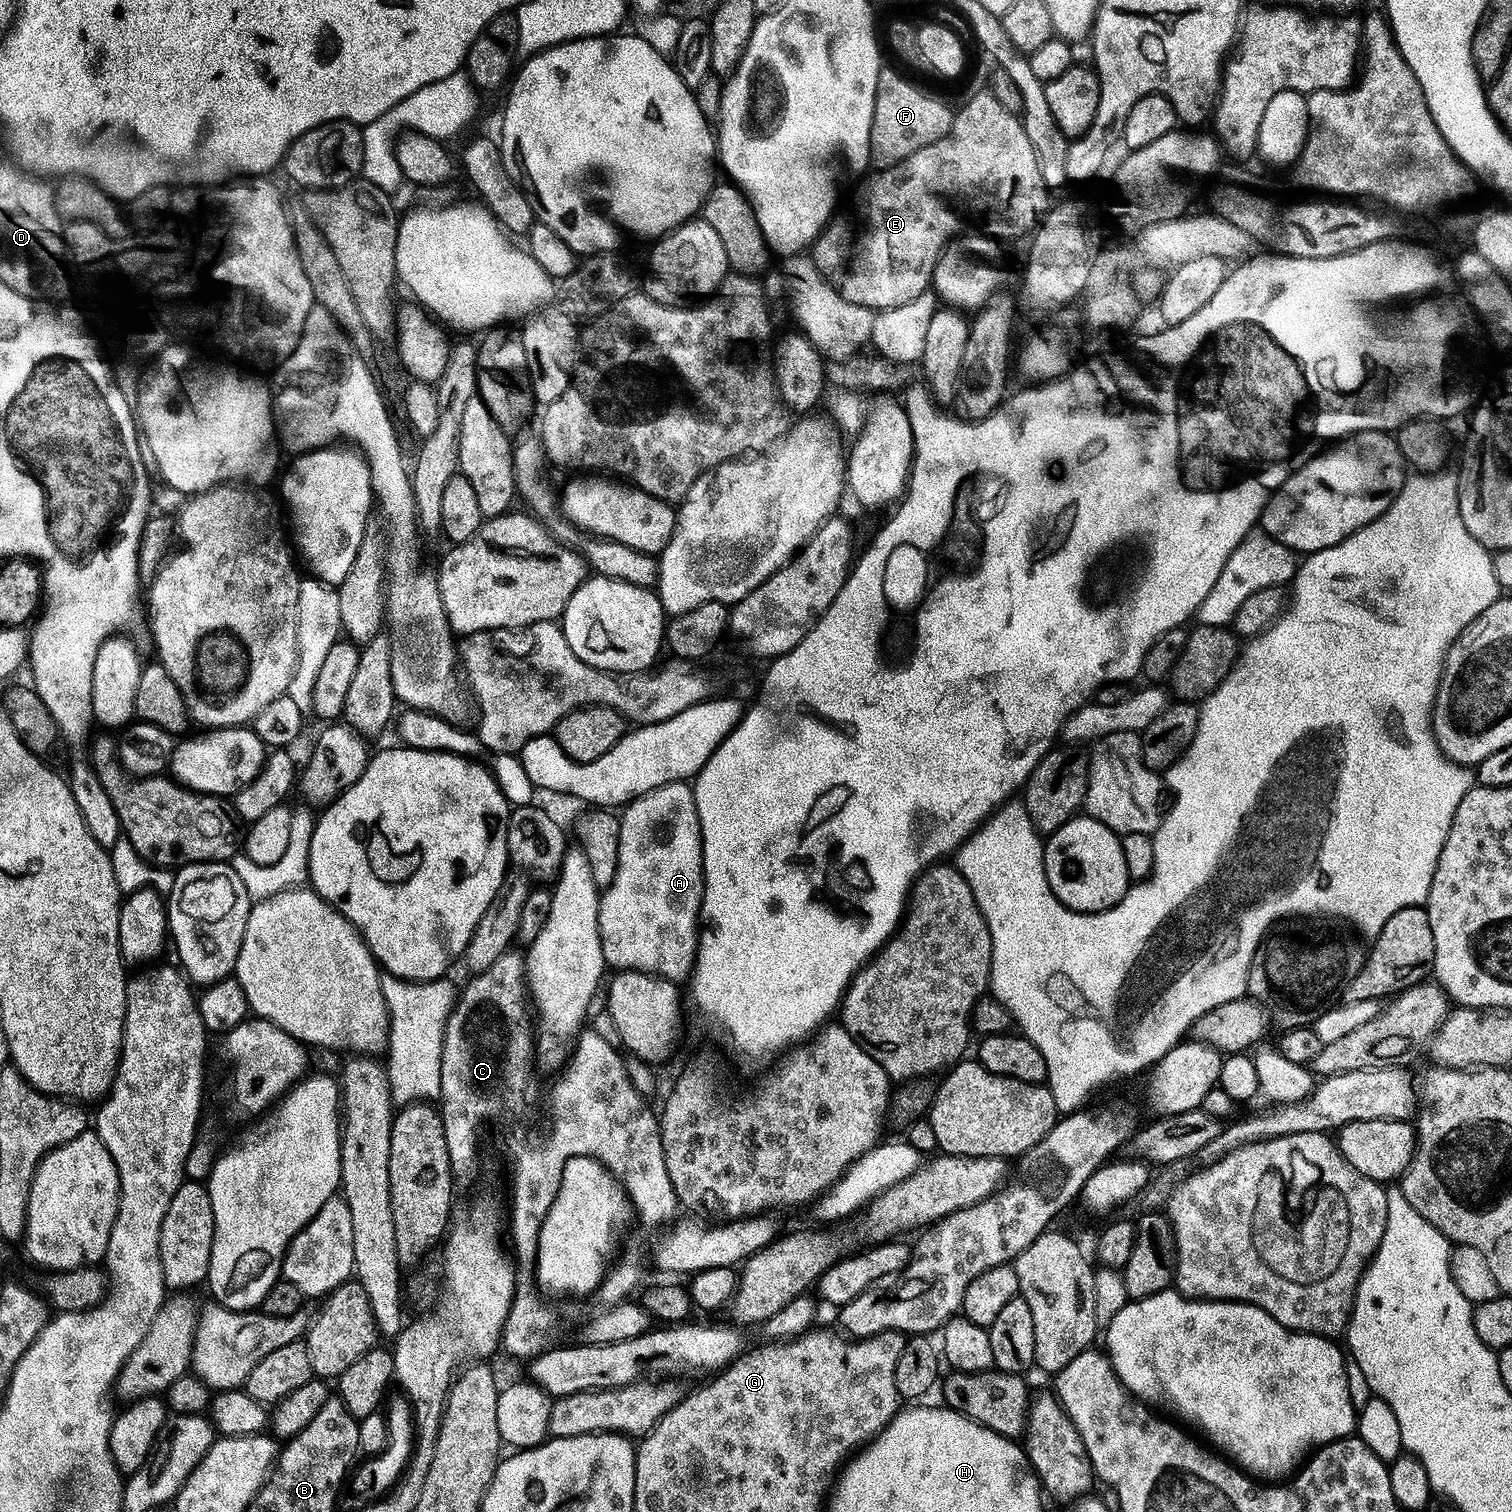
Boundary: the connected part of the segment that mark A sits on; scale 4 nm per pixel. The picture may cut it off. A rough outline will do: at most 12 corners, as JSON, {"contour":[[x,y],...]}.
{"contour":[[692,784],[619,817],[604,963],[687,981],[704,851]]}

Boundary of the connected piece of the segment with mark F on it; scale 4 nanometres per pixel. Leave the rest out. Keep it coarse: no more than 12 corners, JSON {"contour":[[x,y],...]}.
{"contour":[[881,67],[868,158],[889,168],[938,142],[953,109]]}

